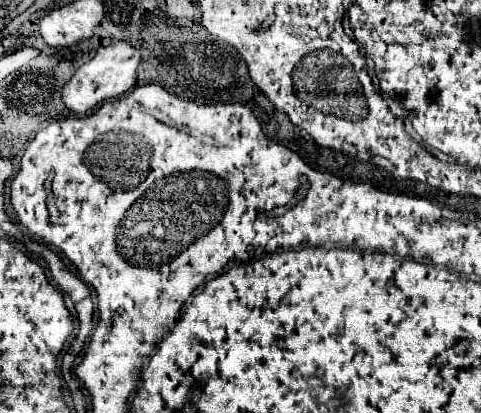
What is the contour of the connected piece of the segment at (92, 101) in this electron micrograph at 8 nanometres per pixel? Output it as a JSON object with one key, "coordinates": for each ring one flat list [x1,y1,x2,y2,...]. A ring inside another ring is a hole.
{"coordinates":[[125,41,109,45,109,47,99,47,95,57,91,61,87,61,85,65,81,65,75,71,75,75,65,83,65,87,61,91,65,107,77,115,85,115,95,105,121,97,125,91,129,91,133,87,137,65,139,65,139,51]]}

